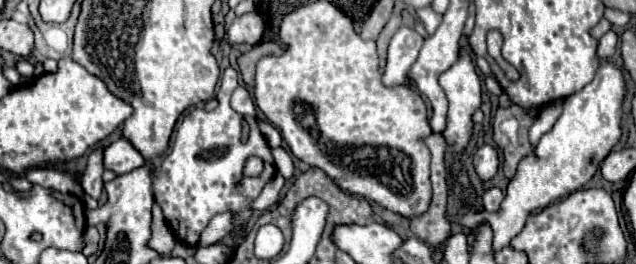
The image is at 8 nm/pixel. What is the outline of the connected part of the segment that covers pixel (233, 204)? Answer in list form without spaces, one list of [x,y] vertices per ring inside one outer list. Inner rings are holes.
[[[228,68],[222,76],[218,90],[218,106],[212,112],[194,108],[178,126],[174,146],[170,154],[162,160],[154,174],[154,198],[162,206],[166,220],[172,224],[176,236],[190,246],[196,246],[200,232],[206,228],[210,218],[220,212],[234,212],[236,224],[244,224],[252,210],[250,202],[262,192],[265,184],[274,176],[277,169],[270,152],[270,146],[254,118],[246,118],[250,126],[250,138],[242,142],[242,120],[238,112],[230,106],[230,96],[238,86],[238,72]],[[250,156],[258,156],[264,162],[264,170],[256,178],[246,178],[242,174],[244,162]]]

